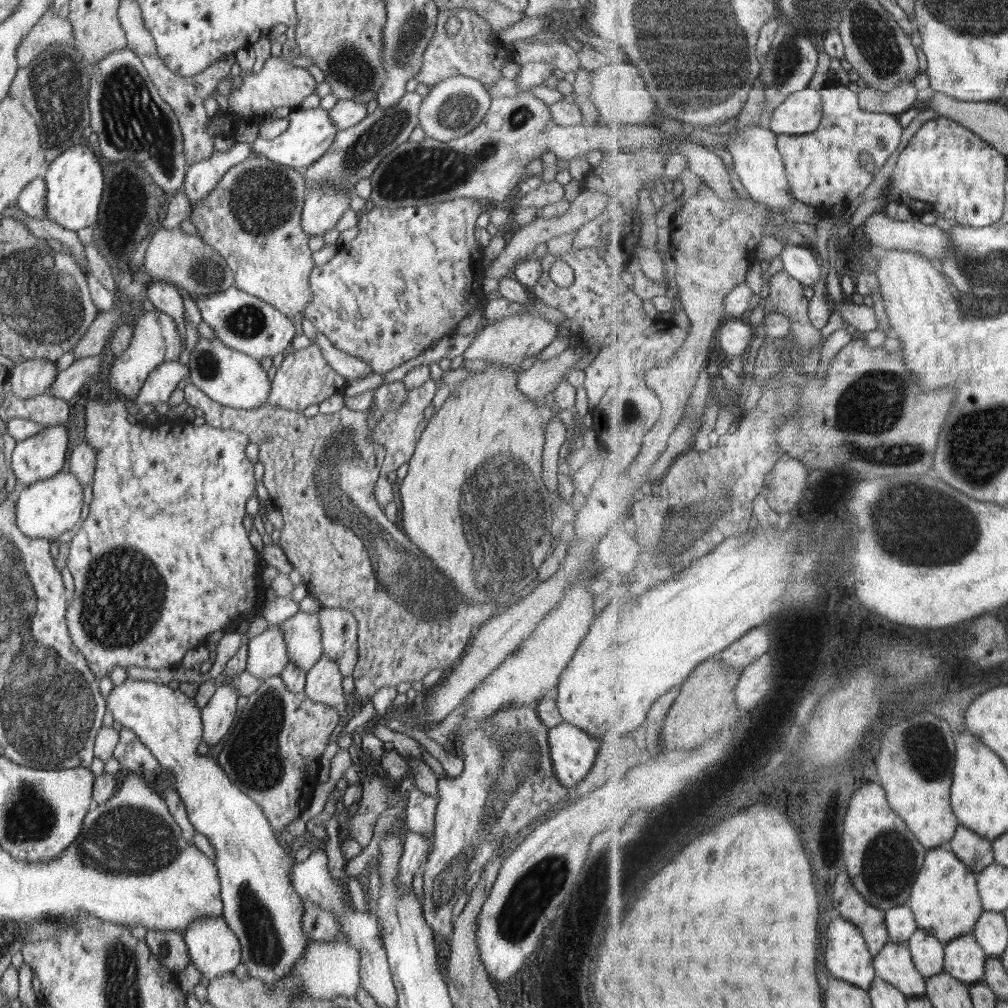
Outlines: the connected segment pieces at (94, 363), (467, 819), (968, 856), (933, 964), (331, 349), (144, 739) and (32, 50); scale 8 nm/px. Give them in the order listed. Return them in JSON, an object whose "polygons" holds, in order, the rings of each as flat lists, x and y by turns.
{"polygons":[[[102,354,87,356,84,360,74,362,68,369,58,372,56,381,52,383,50,395,70,401,86,381,96,380,102,372]],[[534,705,530,708,500,710,469,733,459,743,464,756,464,769,460,776,438,780,439,800,435,812,433,844,423,864,423,915,430,928,446,940,453,936,455,922,452,922,452,908,465,892,470,876,483,871,487,861,498,855,503,842,515,841,521,828,538,820,541,814,546,814,554,804,567,798,571,792,570,788,558,782,554,776,555,768,546,740,549,730,537,720]],[[962,824,948,846,976,873,981,873,997,862,994,842,983,834]],[[922,928,907,943,922,974,933,977,946,972,948,942]],[[317,330,315,344,320,347,326,363,347,382,364,379,373,373,373,368,361,358,350,356,338,350,331,342]],[[128,677,121,685,114,685,106,706,114,721,132,733,152,752,159,762,158,769,169,772,175,780,175,790,183,800,188,818,196,832,205,834,216,850,215,865,218,869,223,900,223,917,230,930,238,937,241,944,241,963,246,966,250,976,264,981,268,988,282,977,287,977,305,946,310,943,302,930,301,920,304,912,304,899,291,885,291,870,294,866,294,854,289,848,280,846,275,832,264,816,262,809,252,797,242,793,226,777,222,766,207,754,201,756,198,746,202,742,202,710,194,698,188,697,179,689,172,689,164,683,139,681]],[[53,4,49,11,34,25,32,31,24,39,16,51,16,58,19,68,28,66,36,57,40,56,47,48,52,46,74,46,74,34,72,34,72,25,68,17,61,18,54,13]]]}

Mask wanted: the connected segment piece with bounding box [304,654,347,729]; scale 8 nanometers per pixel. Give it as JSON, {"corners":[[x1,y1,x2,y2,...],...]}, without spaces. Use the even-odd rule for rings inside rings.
{"corners":[[322,655,318,662,307,672,304,693,308,699,314,702,323,702,324,705,332,707,338,711,340,722,338,729,346,725,346,693,343,691,343,676,338,664,330,660,326,655]]}

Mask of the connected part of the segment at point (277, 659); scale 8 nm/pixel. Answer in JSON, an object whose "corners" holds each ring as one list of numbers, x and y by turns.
{"corners":[[270,625,266,631,250,639,247,645,245,670,259,680,280,675,289,662,280,625]]}

